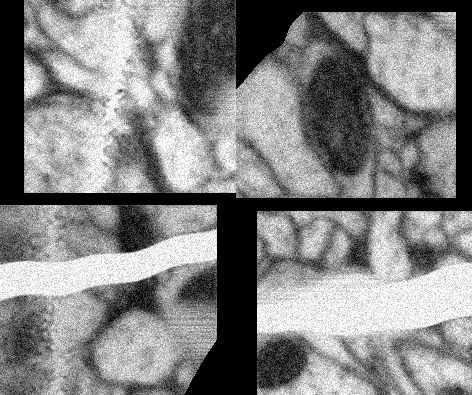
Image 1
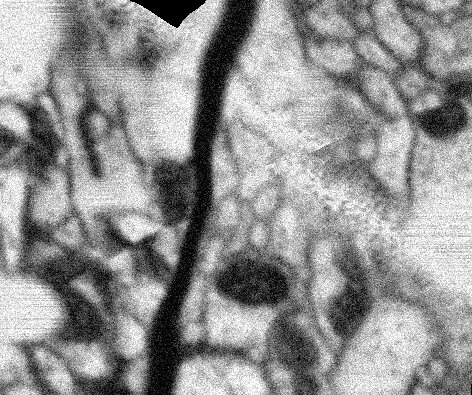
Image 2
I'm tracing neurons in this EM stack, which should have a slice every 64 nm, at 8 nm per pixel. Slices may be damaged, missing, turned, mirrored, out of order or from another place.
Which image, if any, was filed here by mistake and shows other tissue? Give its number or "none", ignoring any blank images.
none

